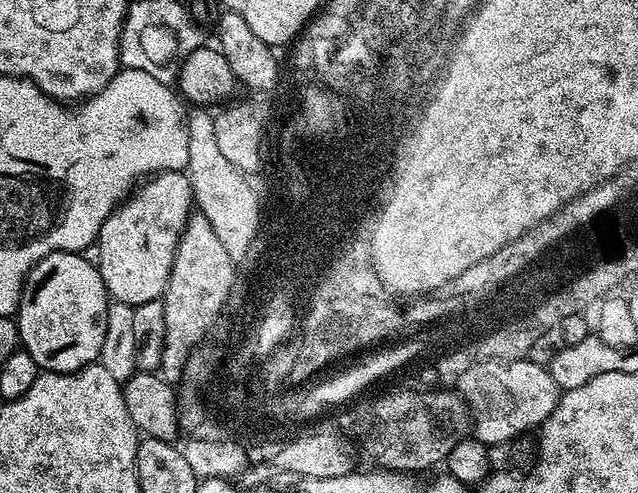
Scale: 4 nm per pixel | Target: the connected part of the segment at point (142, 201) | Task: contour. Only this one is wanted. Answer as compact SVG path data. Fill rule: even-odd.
M163 170L143 181L131 197L106 217L98 233L96 265L113 301L135 307L157 302L165 295L182 229L195 206L188 174Z

